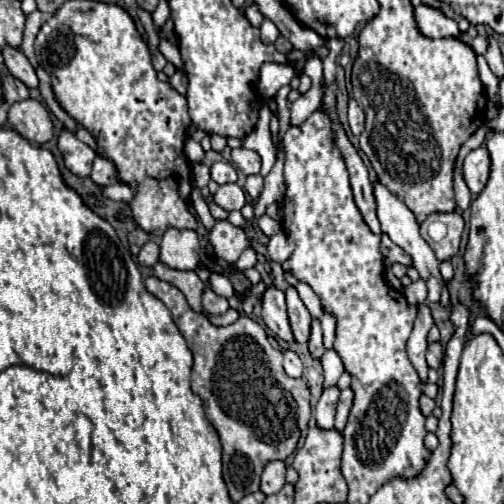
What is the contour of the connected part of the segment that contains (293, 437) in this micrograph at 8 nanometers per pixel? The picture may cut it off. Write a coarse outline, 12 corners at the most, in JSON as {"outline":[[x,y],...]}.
{"outline":[[170,282],[146,288],[194,354],[192,392],[240,502],[296,450],[310,400],[264,328],[214,326]]}

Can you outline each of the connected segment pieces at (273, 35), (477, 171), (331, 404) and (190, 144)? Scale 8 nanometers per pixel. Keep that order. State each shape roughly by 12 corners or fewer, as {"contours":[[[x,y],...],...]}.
{"contours":[[[268,18],[260,24],[262,42],[272,44],[280,36]],[[484,146],[464,158],[462,174],[472,194],[484,190],[490,156]],[[338,386],[324,388],[316,404],[320,428],[334,426]],[[191,137],[185,142],[187,159],[197,163],[205,157],[200,143]]]}

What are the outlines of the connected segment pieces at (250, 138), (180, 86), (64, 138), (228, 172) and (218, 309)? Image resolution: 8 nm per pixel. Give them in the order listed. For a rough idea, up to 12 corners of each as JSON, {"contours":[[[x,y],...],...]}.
{"contours":[[[264,98],[258,126],[244,138],[244,148],[262,158],[260,176],[266,176],[276,150],[270,138],[268,122],[272,112]],[[183,70],[176,71],[169,82],[186,95],[188,79]],[[64,130],[58,148],[72,174],[90,176],[96,152]],[[230,162],[212,166],[212,180],[218,184],[236,182],[238,176]],[[204,290],[202,308],[204,314],[220,316],[228,312],[226,298]]]}

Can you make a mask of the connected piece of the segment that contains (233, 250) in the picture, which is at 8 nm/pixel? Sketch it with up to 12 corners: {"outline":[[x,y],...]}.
{"outline":[[218,220],[210,242],[218,258],[234,264],[248,248],[246,232]]}

